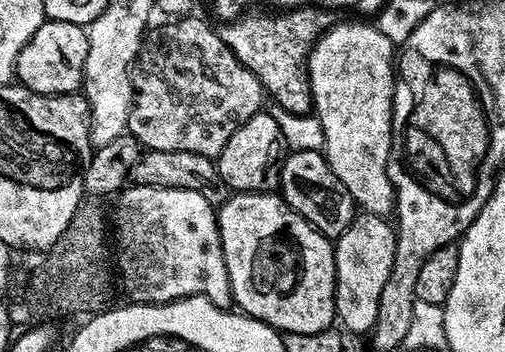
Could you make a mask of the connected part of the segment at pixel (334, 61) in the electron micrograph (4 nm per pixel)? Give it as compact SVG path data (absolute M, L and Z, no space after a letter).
M358 22L334 24L315 44L308 60L308 80L311 82L313 113L322 124L324 138L322 151L329 166L365 213L386 218L395 211L396 203L396 194L388 172L392 149L396 46L375 25Z

